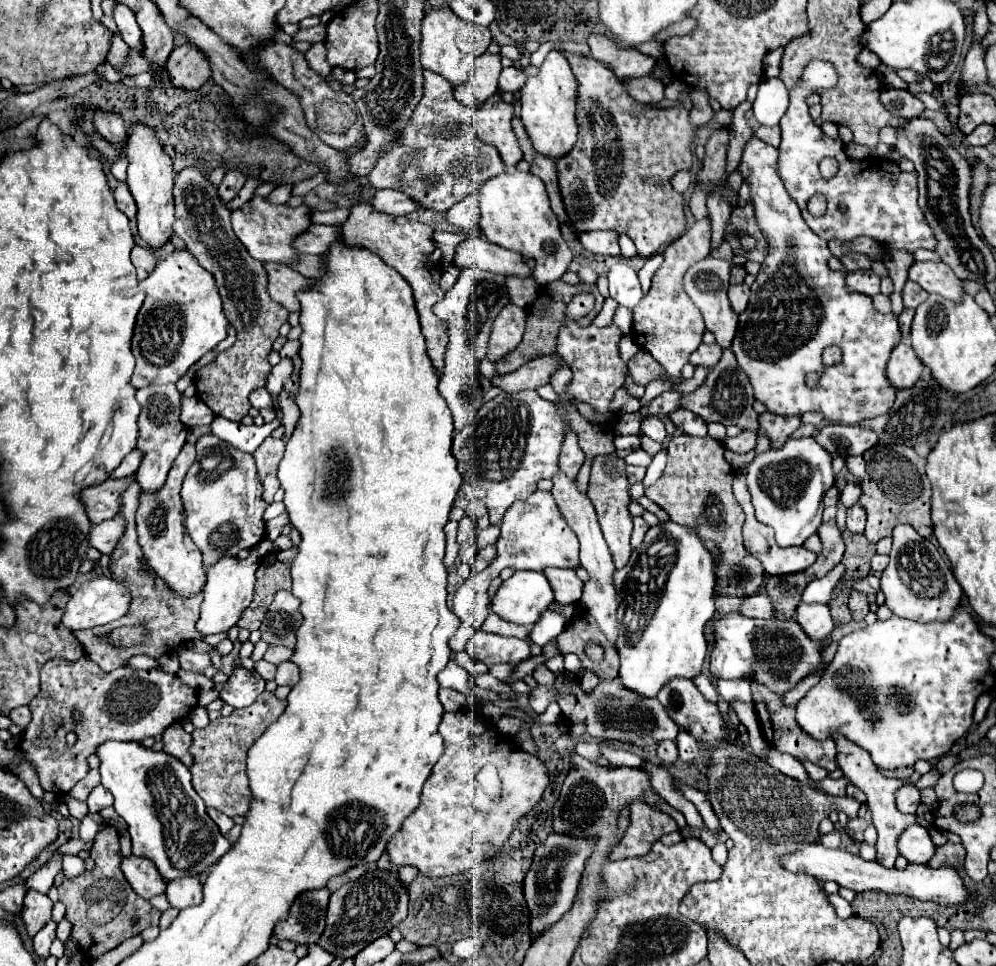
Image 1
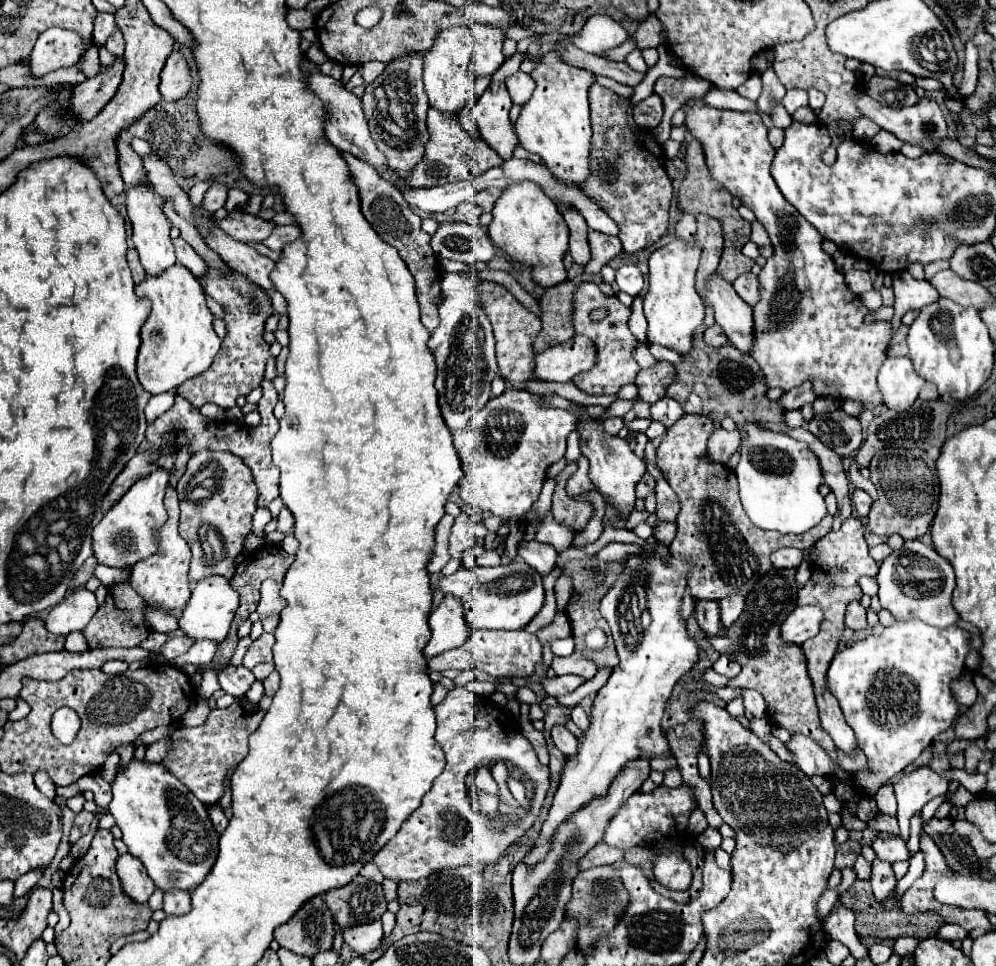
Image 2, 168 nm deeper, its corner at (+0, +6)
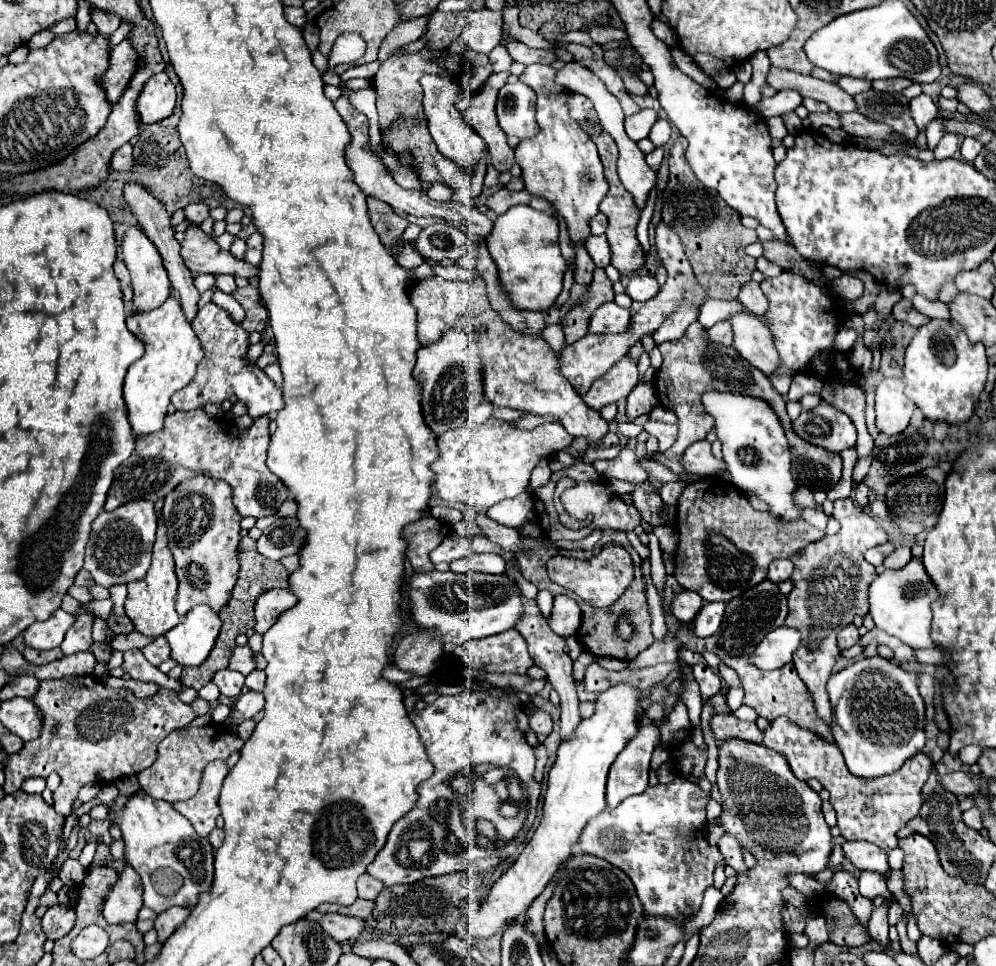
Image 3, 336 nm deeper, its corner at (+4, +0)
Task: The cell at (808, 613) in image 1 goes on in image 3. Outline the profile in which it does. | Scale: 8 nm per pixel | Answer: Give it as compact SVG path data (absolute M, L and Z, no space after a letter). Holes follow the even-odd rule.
M779 626L777 630L769 632L761 644L751 654L751 662L763 670L775 670L783 664L791 662L795 648L801 646L799 628Z

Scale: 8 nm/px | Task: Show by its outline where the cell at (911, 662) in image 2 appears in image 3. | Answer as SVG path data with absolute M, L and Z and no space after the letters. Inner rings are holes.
M859 656L855 658L853 664L845 666L843 670L835 672L829 682L827 682L827 692L829 692L829 700L831 700L831 708L833 708L833 736L837 740L837 746L841 748L843 756L845 756L845 762L847 762L847 768L851 770L853 776L859 776L859 778L879 778L879 776L887 776L891 772L897 772L903 762L907 762L911 756L915 756L915 752L921 752L923 746L925 746L925 702L919 694L919 682L921 678L921 672L911 672L911 670L905 670L901 664L897 664L893 658L883 658L883 656Z

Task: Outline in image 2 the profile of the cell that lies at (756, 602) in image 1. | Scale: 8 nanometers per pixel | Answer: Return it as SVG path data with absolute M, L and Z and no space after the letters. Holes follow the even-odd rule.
M737 594L725 596L719 600L719 616L723 626L731 626L735 618L739 618L739 614L743 612L743 602L745 602L745 596L737 596Z

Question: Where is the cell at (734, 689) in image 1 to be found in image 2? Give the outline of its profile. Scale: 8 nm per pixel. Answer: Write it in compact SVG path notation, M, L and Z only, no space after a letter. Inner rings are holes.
M721 656L721 658L713 664L713 670L715 670L717 674L727 676L727 678L735 678L741 668L739 668L735 662L731 662L727 656Z

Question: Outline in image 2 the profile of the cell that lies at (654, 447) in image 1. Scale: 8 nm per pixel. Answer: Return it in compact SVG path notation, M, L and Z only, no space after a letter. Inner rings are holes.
M647 466L649 474L657 480L657 522L675 522L679 514L679 500L677 494L671 490L665 478L659 476L659 470L653 466Z

